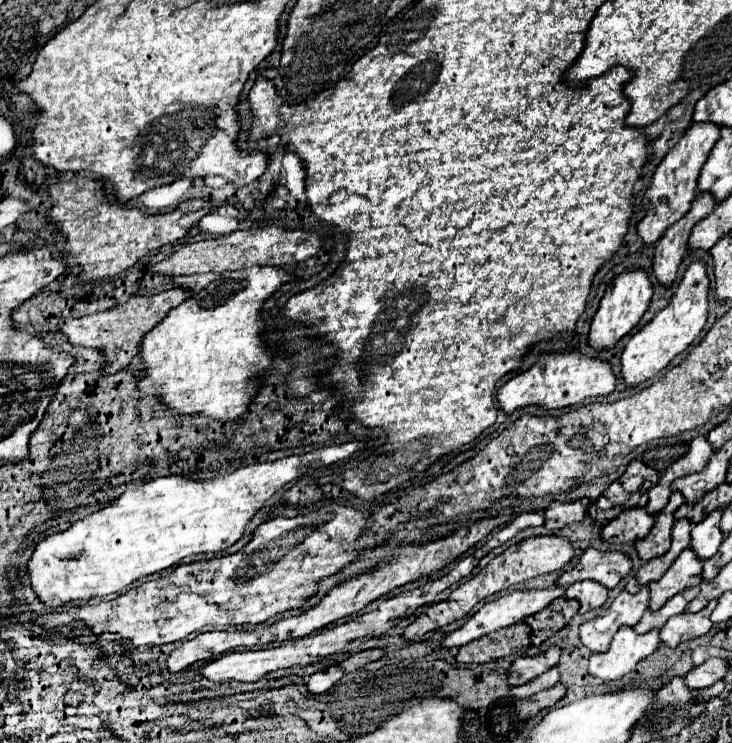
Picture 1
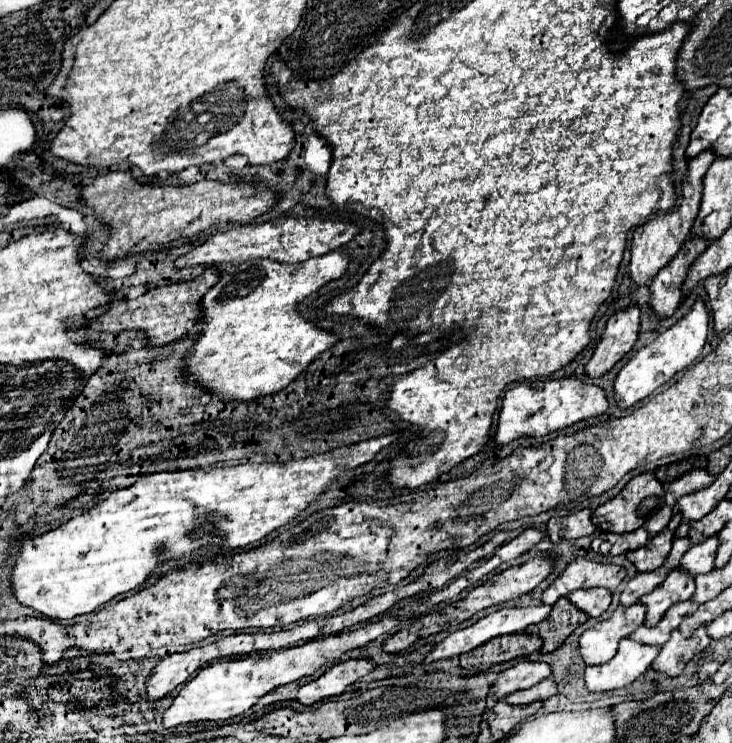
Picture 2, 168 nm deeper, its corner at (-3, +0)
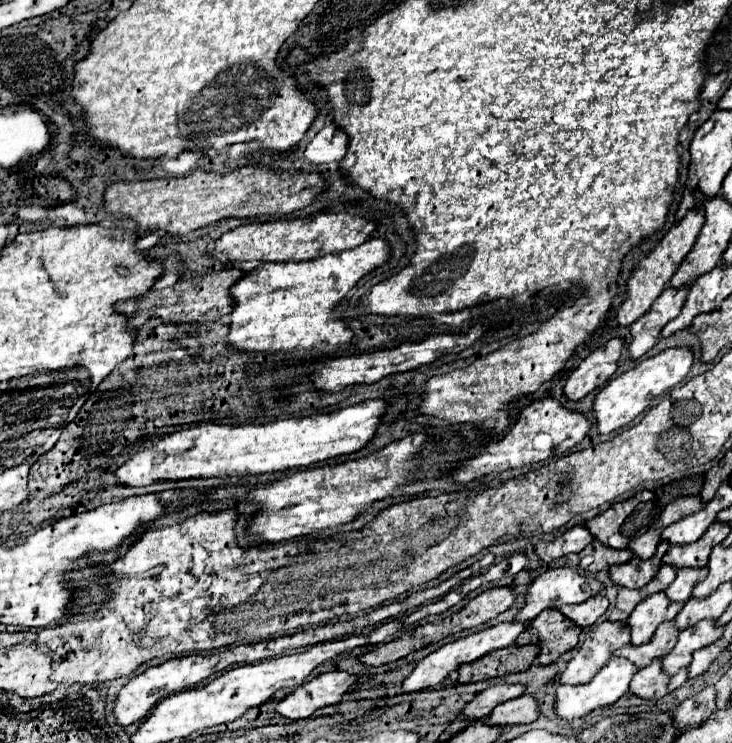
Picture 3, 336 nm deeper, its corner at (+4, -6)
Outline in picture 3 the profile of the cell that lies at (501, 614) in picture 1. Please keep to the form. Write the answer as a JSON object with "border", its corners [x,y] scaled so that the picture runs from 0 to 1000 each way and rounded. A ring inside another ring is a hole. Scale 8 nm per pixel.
{"border":[[[693,837],[693,840],[679,840],[673,845],[665,845],[660,851],[652,851],[652,853],[641,853],[638,859],[627,859],[622,864],[613,864],[608,869],[602,869],[600,875],[594,875],[592,880],[586,880],[583,886],[578,886],[567,902],[561,904],[561,910],[551,918],[551,931],[575,931],[575,929],[583,929],[583,926],[594,926],[600,923],[616,902],[624,902],[630,894],[643,894],[654,886],[660,886],[663,880],[668,878],[676,878],[676,875],[684,875],[684,872],[693,872],[704,864],[704,859],[717,848],[717,840],[709,840],[709,837]]]}

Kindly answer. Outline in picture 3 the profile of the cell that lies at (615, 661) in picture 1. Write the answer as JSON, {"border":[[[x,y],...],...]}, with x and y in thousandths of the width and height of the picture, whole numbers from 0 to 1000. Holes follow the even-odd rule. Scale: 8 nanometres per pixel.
{"border":[[[835,886],[829,891],[829,896],[824,896],[807,918],[794,921],[794,923],[764,923],[758,931],[758,948],[755,948],[755,958],[775,969],[783,972],[788,966],[796,966],[799,961],[810,958],[813,953],[824,953],[832,948],[840,948],[857,929],[859,929],[859,915],[865,913],[865,907],[870,904],[870,899],[865,899],[865,894],[859,894],[857,888],[848,886]]]}

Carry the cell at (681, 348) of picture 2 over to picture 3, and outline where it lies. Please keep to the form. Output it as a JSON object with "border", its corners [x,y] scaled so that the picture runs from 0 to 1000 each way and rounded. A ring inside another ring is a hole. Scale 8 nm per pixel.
{"border":[[[914,468],[906,476],[873,485],[865,498],[859,498],[859,501],[843,506],[840,511],[829,514],[810,541],[810,560],[813,560],[813,568],[816,568],[816,584],[835,584],[837,579],[857,573],[865,563],[870,563],[876,555],[881,555],[887,549],[892,536],[898,536],[906,528],[925,520],[941,503],[944,487],[947,487],[944,471]]]}

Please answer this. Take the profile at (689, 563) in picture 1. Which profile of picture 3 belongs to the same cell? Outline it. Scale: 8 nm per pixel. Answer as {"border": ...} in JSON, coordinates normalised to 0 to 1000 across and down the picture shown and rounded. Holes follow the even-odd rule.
{"border":[[[900,797],[898,802],[887,802],[876,813],[870,813],[859,834],[851,837],[857,845],[862,845],[862,867],[865,869],[884,867],[892,859],[898,843],[911,834],[922,834],[922,829],[930,821],[933,821],[933,813],[908,808],[906,797]]]}

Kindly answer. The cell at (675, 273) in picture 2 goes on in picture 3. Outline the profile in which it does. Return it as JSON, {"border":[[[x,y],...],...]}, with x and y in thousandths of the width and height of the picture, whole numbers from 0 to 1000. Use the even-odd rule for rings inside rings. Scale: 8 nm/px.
{"border":[[[911,388],[908,393],[903,393],[903,398],[892,406],[892,415],[862,439],[862,463],[859,463],[859,479],[865,485],[873,485],[876,479],[881,479],[881,474],[887,474],[898,455],[900,447],[906,444],[906,439],[919,431],[933,409],[936,409],[936,398],[941,390],[922,390],[922,388]]]}

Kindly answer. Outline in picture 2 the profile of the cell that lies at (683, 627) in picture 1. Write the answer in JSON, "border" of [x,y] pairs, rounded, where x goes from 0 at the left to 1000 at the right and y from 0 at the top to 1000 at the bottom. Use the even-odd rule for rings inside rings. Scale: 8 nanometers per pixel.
{"border":[[[954,843],[943,859],[934,859],[929,848],[918,848],[915,861],[904,869],[891,899],[899,904],[910,904],[913,910],[926,910],[940,888],[945,888],[954,878],[970,869],[973,859],[964,853],[964,843]]]}

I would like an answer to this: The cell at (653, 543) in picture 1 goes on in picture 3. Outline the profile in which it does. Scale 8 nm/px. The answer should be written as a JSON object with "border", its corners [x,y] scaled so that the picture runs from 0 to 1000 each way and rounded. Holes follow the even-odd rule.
{"border":[[[903,729],[895,748],[887,754],[876,754],[876,751],[865,751],[857,759],[843,759],[837,764],[832,764],[832,775],[843,789],[854,789],[854,791],[878,791],[881,786],[887,786],[895,773],[903,764],[903,751],[906,746],[914,740],[914,732]]]}

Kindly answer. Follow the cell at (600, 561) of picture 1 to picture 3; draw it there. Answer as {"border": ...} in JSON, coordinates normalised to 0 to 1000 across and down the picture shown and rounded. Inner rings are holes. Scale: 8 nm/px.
{"border":[[[753,764],[723,786],[717,813],[704,829],[706,837],[725,837],[745,818],[764,818],[769,813],[794,813],[818,799],[824,786],[813,778],[794,775],[780,764]]]}

